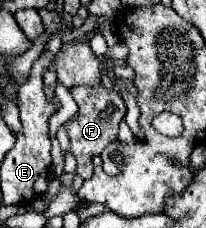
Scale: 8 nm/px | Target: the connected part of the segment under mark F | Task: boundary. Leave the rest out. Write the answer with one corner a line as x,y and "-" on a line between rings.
103,86
99,88
73,88
73,98
79,104
79,114
75,118
71,118
65,126
71,138
71,152
75,154
77,160
77,176
81,176
83,180
93,176
93,156
99,156
111,142
117,140
117,130
119,130
119,122
125,118
125,104
121,100
119,94
115,94
113,90
107,90

